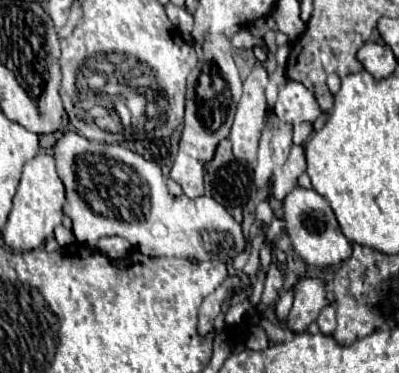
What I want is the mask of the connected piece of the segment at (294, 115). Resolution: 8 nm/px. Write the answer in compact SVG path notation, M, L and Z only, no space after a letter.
M287 82L287 86L279 92L273 110L277 118L287 124L315 122L321 114L315 96L301 82Z

